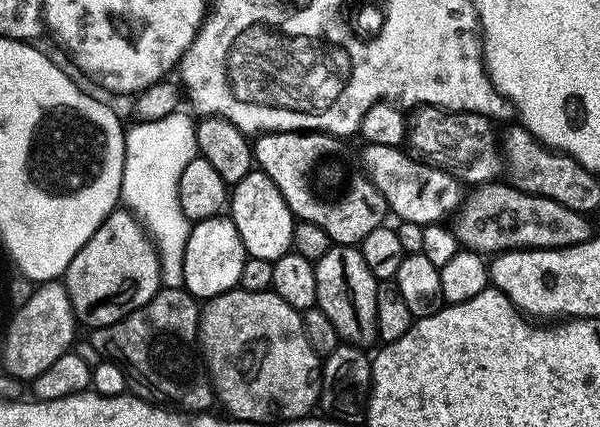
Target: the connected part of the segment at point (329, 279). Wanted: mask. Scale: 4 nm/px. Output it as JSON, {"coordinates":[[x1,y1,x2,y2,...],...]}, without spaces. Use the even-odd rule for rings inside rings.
{"coordinates":[[353,245,330,246,327,254,315,264,315,285,317,286,317,306,327,313,331,325,335,325,338,340,346,344,369,349,378,342,375,297,379,280,367,269,360,250]]}

